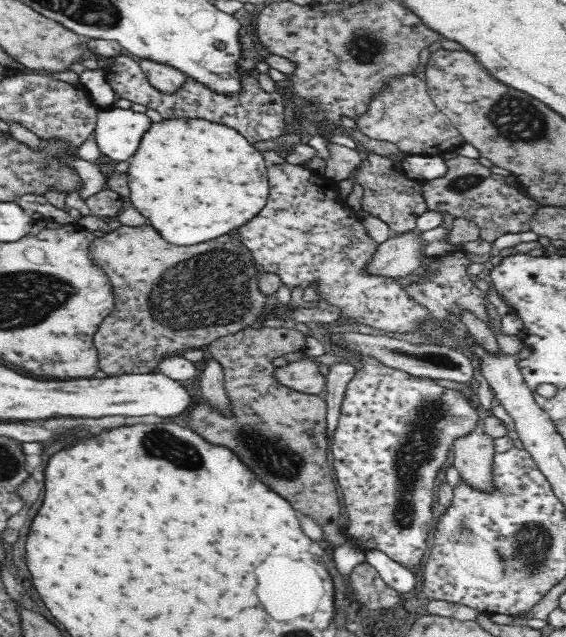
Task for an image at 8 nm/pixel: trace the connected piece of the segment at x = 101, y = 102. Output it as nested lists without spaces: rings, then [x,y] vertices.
[[[85,69],[77,75],[81,87],[87,91],[93,105],[101,109],[111,109],[115,105],[115,89],[105,79],[103,69]]]

